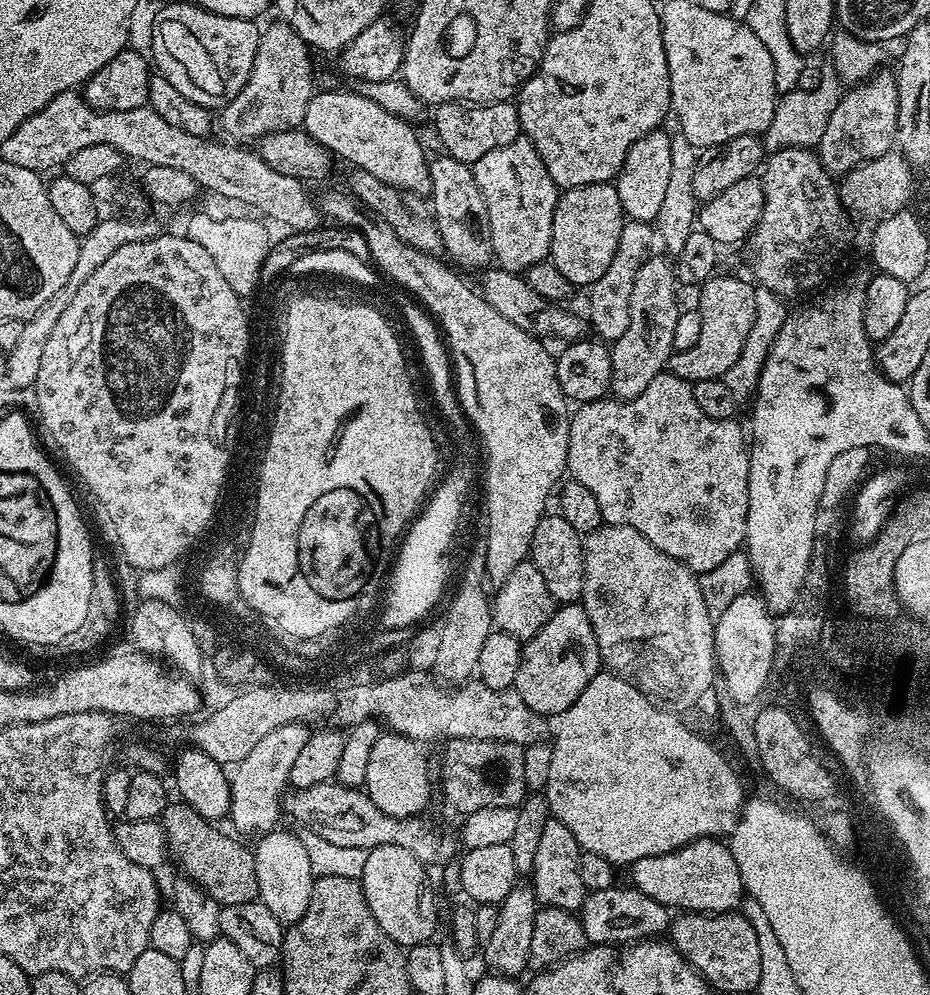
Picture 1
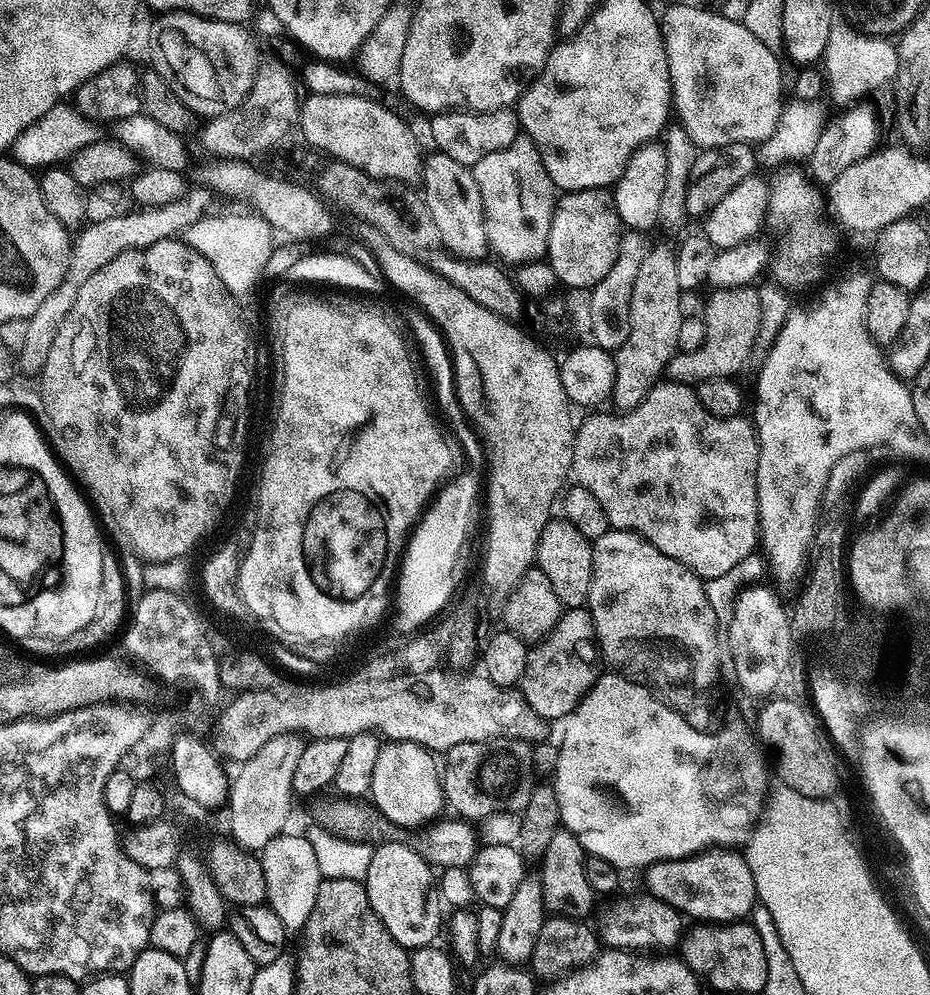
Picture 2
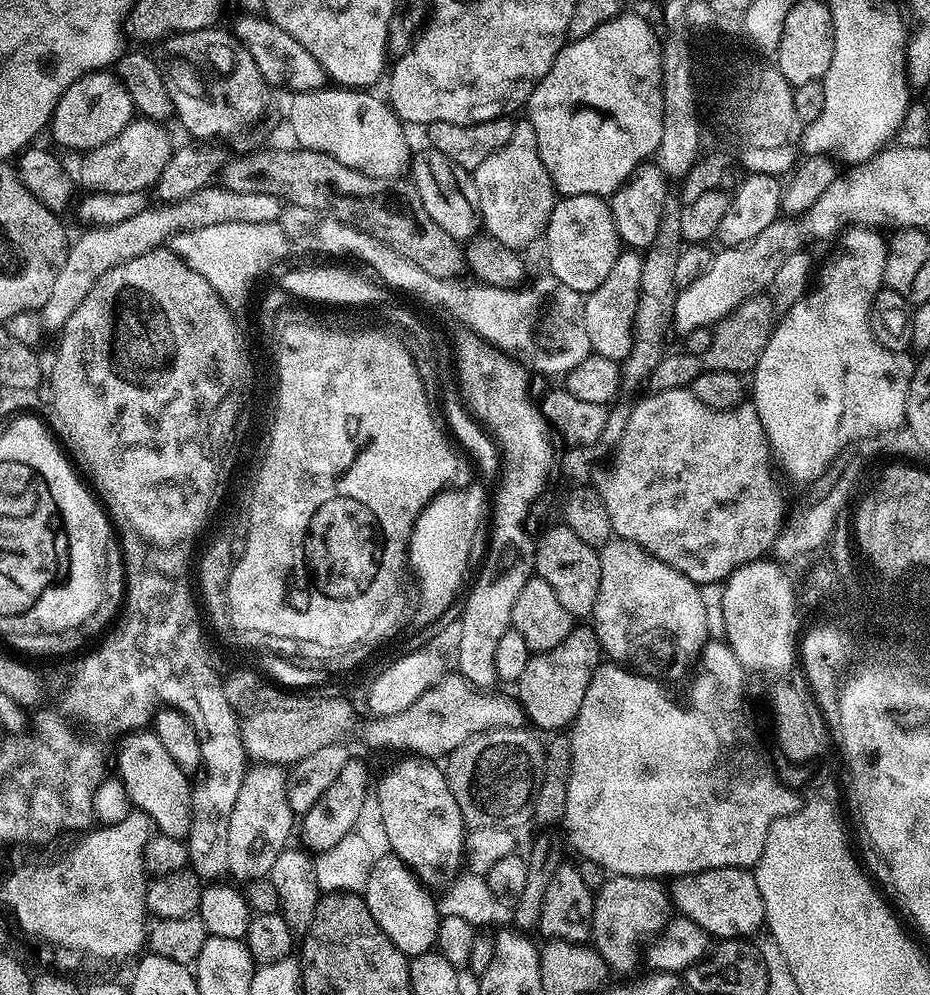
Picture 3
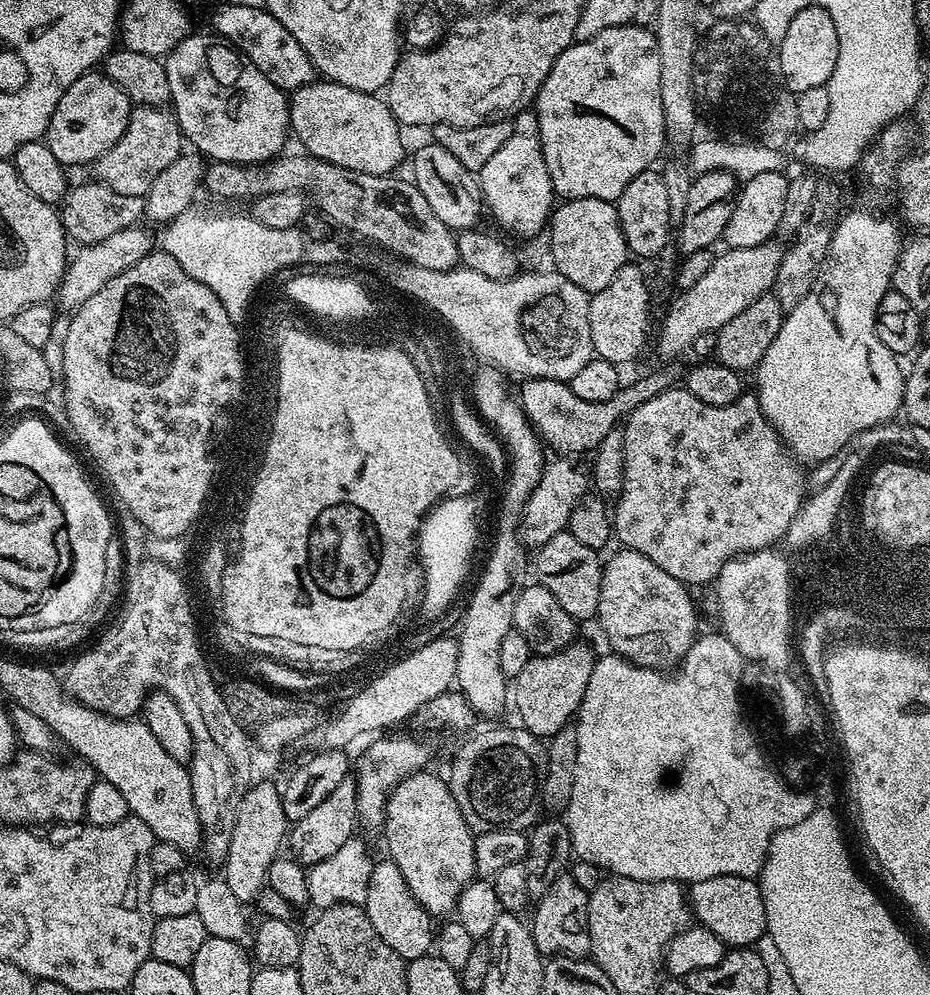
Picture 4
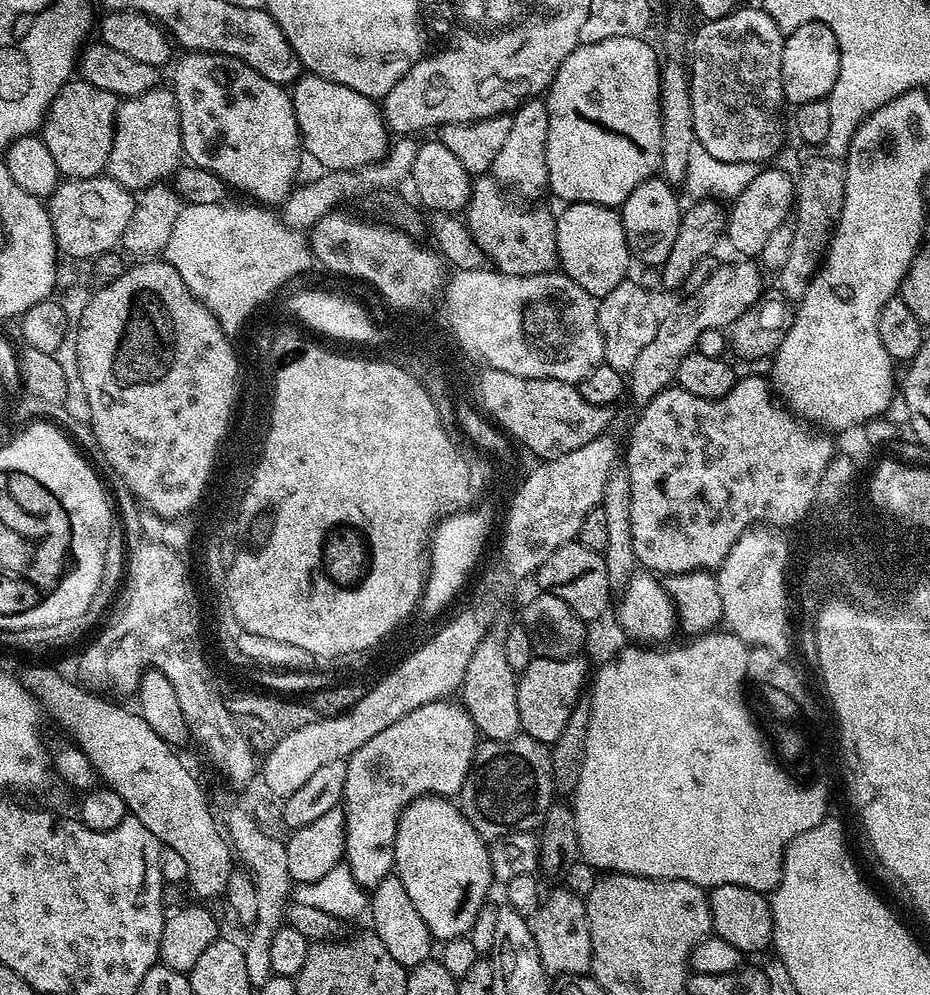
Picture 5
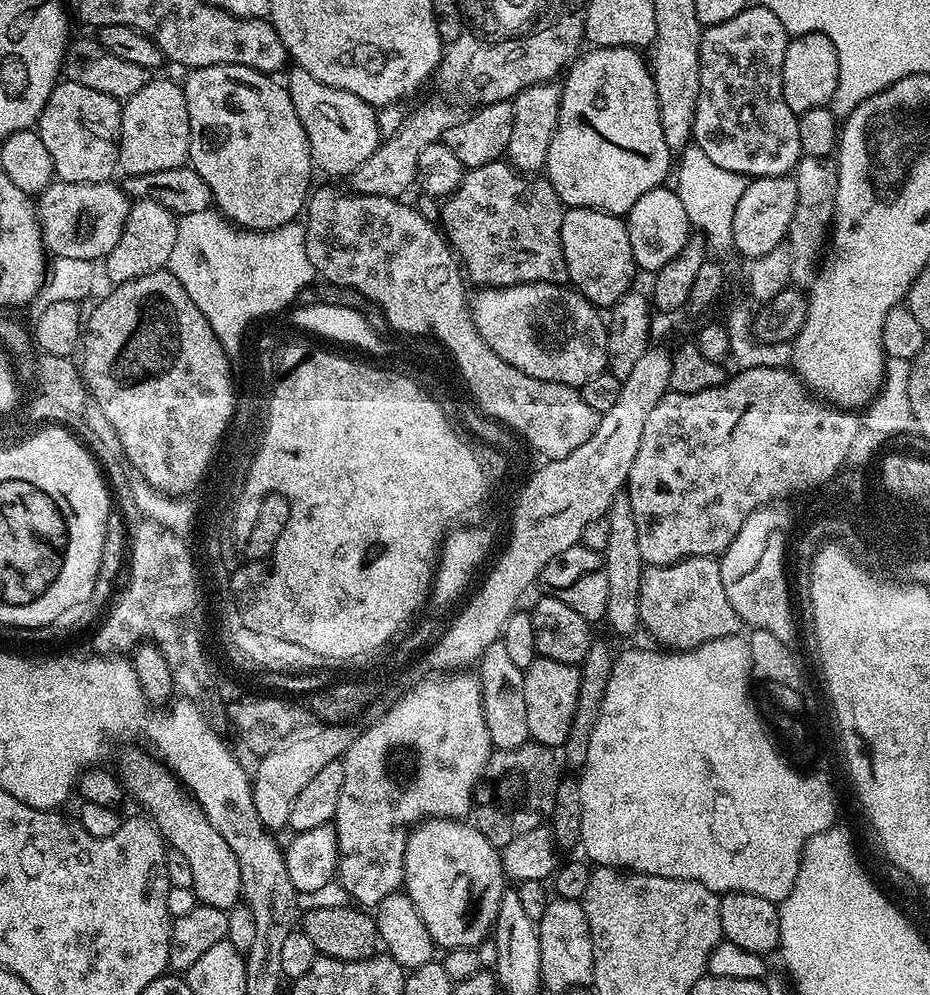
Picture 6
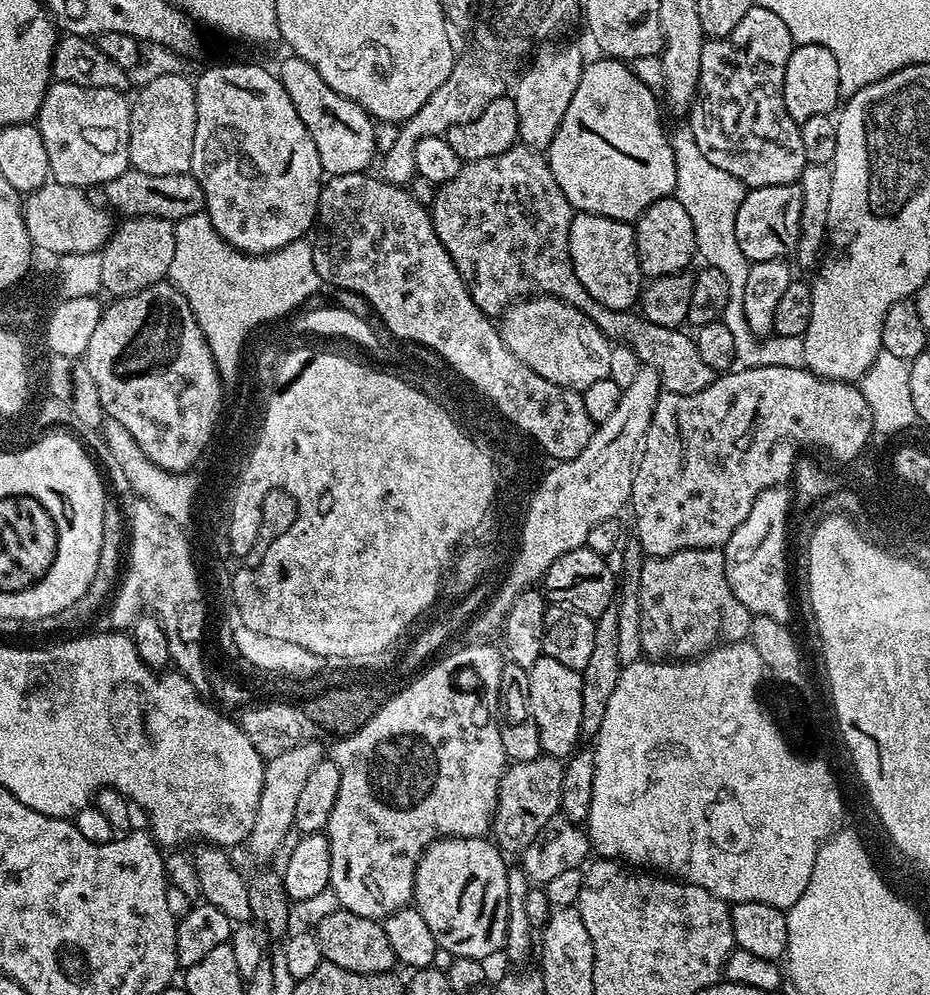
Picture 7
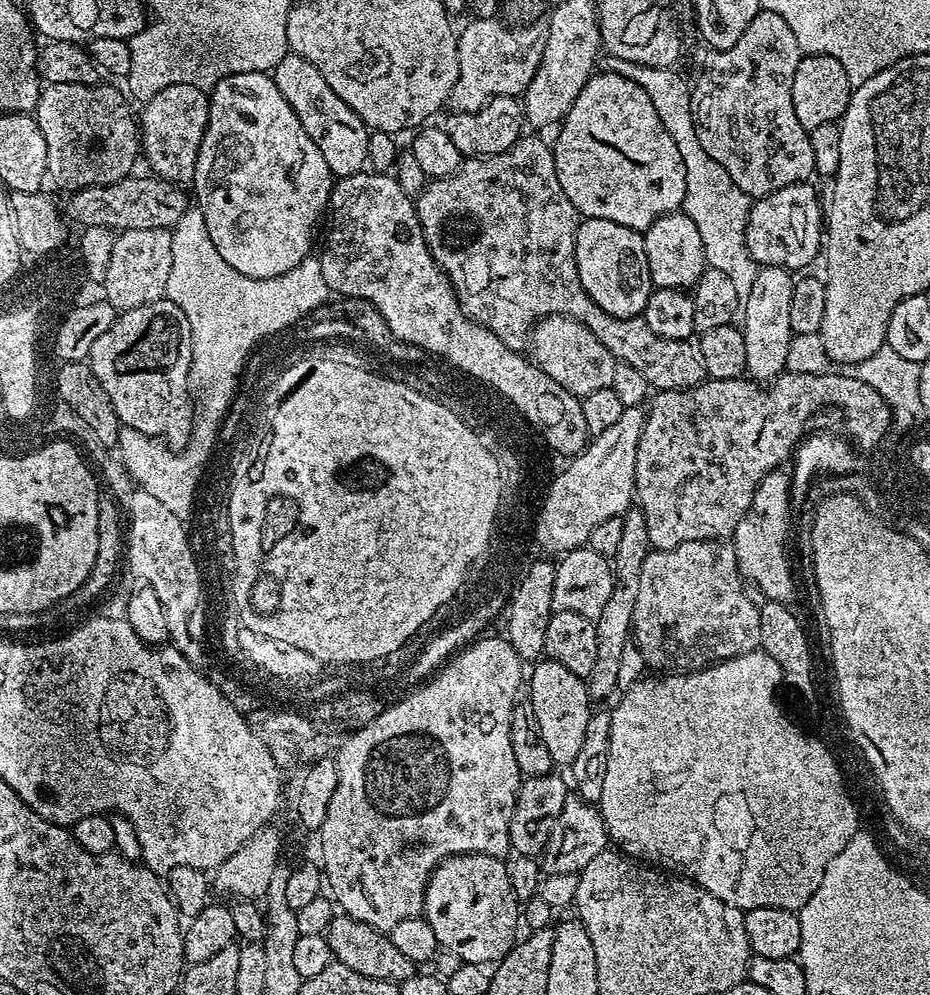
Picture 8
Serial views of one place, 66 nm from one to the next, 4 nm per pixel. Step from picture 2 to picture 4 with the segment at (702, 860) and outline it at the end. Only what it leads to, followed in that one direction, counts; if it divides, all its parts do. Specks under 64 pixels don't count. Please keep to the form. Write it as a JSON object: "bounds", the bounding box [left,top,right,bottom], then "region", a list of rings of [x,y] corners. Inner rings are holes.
{"bounds":[686,874,768,946],"region":[[[726,874],[718,878],[694,880],[691,881],[686,895],[691,915],[705,928],[709,928],[719,940],[723,940],[725,945],[752,946],[767,933],[768,923],[762,890],[751,876]]]}

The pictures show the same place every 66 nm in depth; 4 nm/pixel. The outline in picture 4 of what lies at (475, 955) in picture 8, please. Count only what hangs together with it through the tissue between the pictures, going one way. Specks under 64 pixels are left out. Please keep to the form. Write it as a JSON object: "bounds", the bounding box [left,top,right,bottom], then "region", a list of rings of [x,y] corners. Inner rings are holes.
{"bounds":[382,771,476,918],"region":[[[413,771],[411,776],[389,792],[384,805],[382,835],[388,843],[387,855],[396,863],[398,870],[402,870],[406,884],[410,886],[420,905],[428,911],[429,916],[439,918],[457,911],[460,895],[476,876],[476,836],[465,822],[462,810],[458,810],[458,802],[454,802],[454,794],[449,790],[447,783],[428,771]]]}

